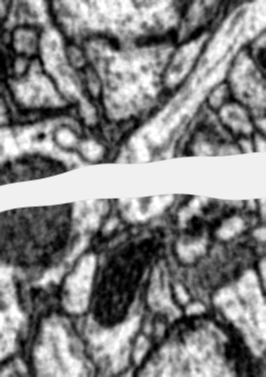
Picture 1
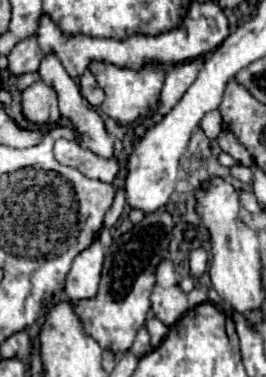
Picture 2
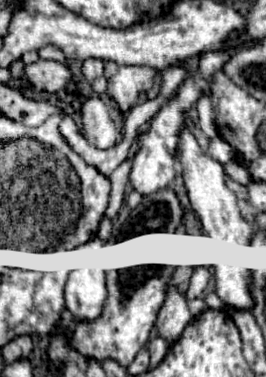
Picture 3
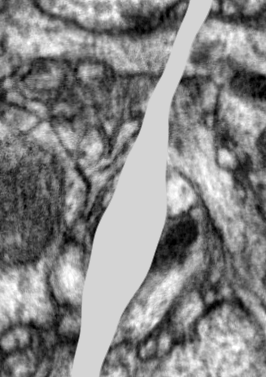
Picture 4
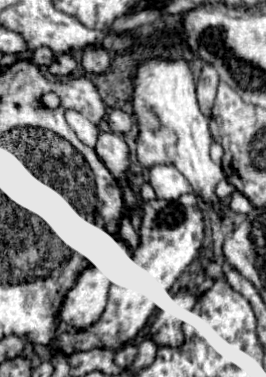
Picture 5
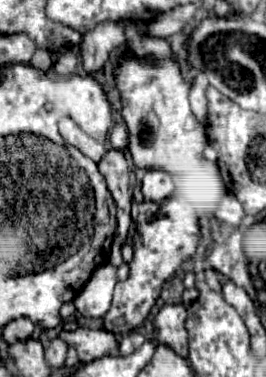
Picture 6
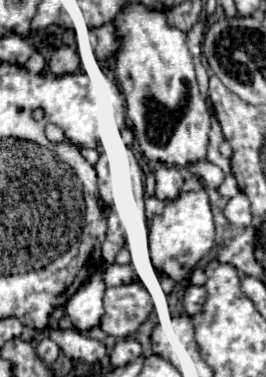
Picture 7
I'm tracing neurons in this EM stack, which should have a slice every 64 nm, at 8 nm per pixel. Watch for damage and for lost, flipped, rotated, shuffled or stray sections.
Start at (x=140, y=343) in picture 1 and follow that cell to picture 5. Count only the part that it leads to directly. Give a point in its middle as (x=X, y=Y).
(x=126, y=355)

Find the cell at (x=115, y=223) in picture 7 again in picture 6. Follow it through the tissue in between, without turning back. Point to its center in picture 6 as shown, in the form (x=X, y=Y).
(x=116, y=172)

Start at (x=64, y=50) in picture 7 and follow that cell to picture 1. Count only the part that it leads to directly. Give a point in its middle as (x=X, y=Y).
(x=35, y=92)

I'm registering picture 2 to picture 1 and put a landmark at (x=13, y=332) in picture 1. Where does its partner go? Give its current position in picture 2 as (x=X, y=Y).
(x=16, y=311)

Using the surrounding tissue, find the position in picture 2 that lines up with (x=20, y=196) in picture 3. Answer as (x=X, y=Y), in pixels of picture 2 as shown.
(x=24, y=211)

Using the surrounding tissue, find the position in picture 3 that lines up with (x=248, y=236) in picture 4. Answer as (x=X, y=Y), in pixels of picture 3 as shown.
(x=232, y=224)

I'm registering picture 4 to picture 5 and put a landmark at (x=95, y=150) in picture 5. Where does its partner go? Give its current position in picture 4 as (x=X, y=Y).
(x=79, y=158)

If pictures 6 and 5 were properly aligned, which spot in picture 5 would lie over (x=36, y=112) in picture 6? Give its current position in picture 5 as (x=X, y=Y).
(x=41, y=103)

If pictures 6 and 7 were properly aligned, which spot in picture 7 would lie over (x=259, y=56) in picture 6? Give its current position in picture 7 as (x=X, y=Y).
(x=260, y=55)

